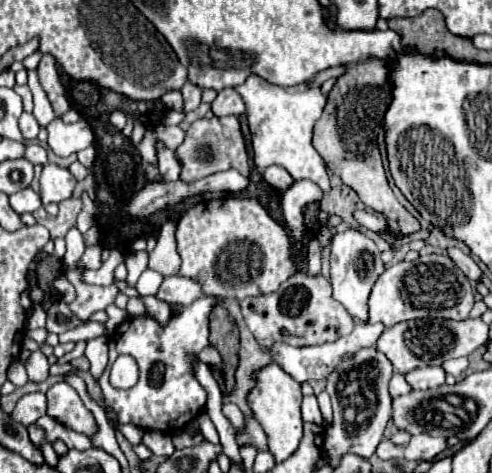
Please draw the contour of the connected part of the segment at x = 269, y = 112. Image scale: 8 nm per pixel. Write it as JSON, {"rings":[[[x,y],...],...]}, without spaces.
{"rings":[[[248,75],[248,79],[238,85],[236,91],[246,103],[256,167],[262,171],[270,165],[280,165],[294,179],[308,179],[316,183],[324,193],[328,193],[330,179],[326,173],[326,163],[312,147],[312,129],[326,105],[326,95],[320,91],[320,87],[310,87],[308,83],[278,87],[258,75]]]}

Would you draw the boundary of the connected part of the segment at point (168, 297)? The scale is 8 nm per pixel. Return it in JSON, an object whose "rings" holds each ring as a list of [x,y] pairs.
{"rings":[[[172,275],[172,277],[164,279],[156,297],[168,301],[170,305],[178,303],[178,305],[186,307],[202,295],[204,295],[204,291],[202,291],[202,285],[198,281],[186,279],[186,277],[180,277],[180,275]]]}

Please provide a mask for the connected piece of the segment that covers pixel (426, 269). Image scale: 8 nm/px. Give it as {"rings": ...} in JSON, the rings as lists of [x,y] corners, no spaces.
{"rings":[[[420,255],[420,259],[412,263],[396,263],[388,267],[376,281],[370,293],[370,323],[384,323],[392,327],[400,321],[408,319],[426,319],[426,317],[442,317],[442,319],[466,319],[472,305],[474,293],[466,275],[454,265],[454,261],[444,255]]]}

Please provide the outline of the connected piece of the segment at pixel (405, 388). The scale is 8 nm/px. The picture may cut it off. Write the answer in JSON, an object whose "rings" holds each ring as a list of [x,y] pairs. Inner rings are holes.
{"rings":[[[394,373],[392,381],[390,381],[390,395],[400,397],[400,395],[408,395],[410,391],[412,391],[412,387],[406,383],[406,379],[400,373]]]}

